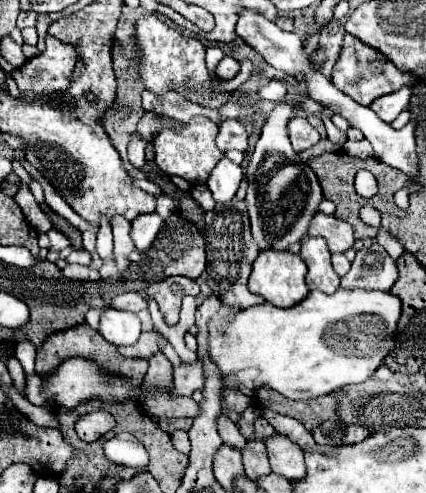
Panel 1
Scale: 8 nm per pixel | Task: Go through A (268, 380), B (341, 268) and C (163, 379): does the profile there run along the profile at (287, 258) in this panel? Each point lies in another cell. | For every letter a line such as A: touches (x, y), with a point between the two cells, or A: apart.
A: touches (287, 307)
B: apart
C: apart

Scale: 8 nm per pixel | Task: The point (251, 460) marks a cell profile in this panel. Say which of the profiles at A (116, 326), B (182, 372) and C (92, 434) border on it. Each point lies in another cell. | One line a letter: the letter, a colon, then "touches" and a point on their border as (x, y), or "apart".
A: apart
B: apart
C: apart

